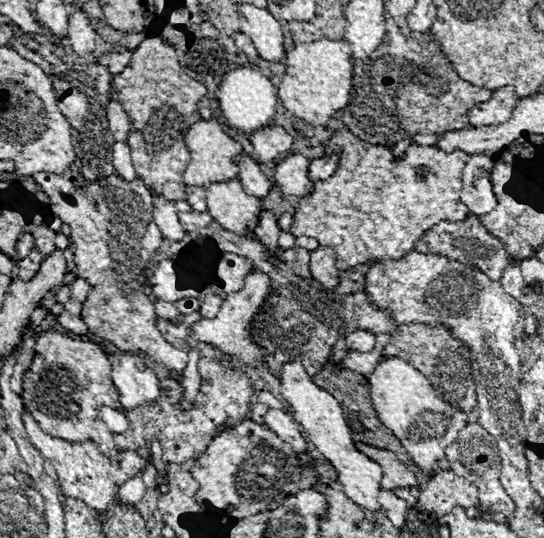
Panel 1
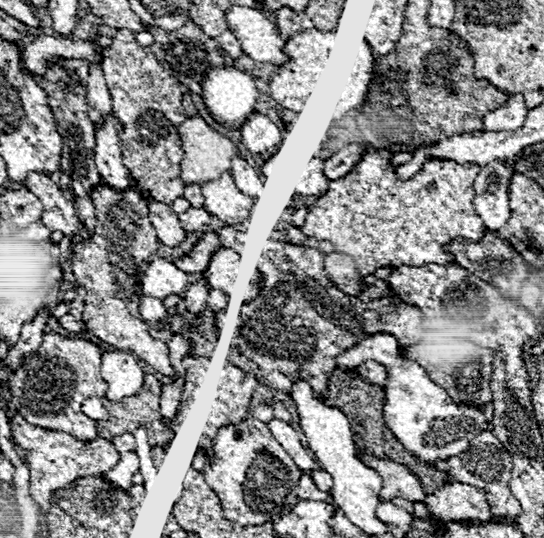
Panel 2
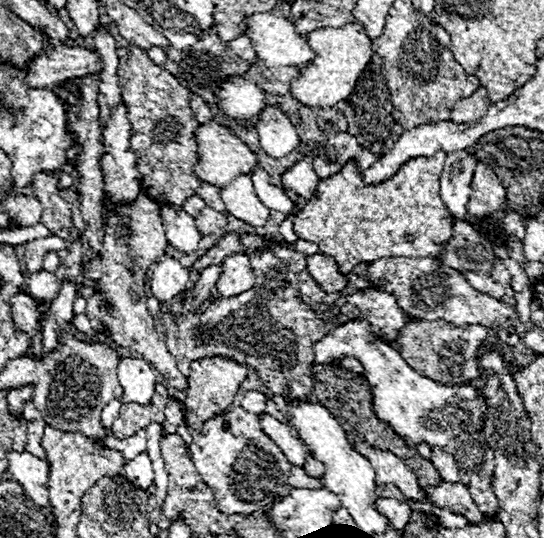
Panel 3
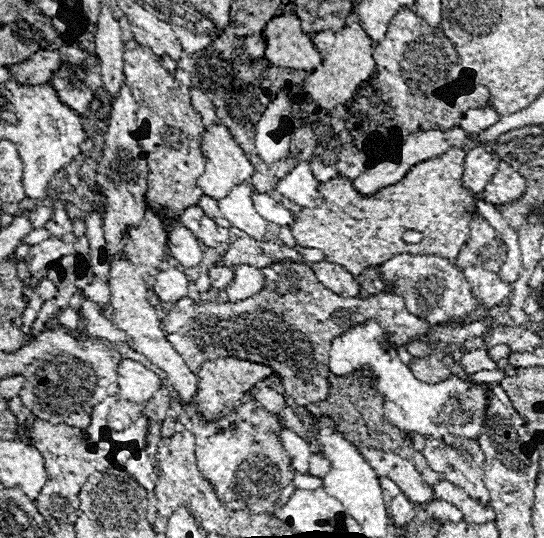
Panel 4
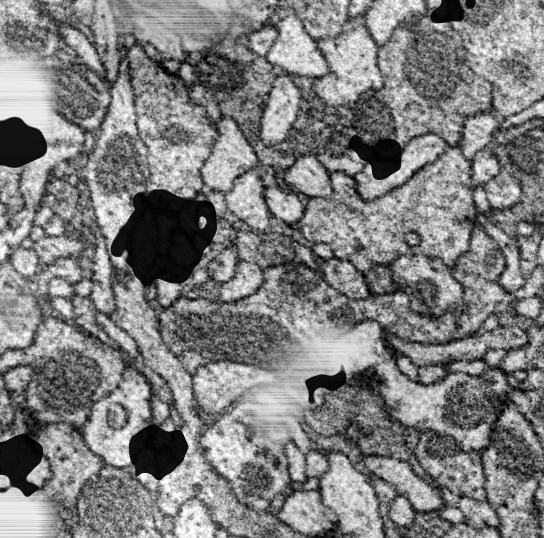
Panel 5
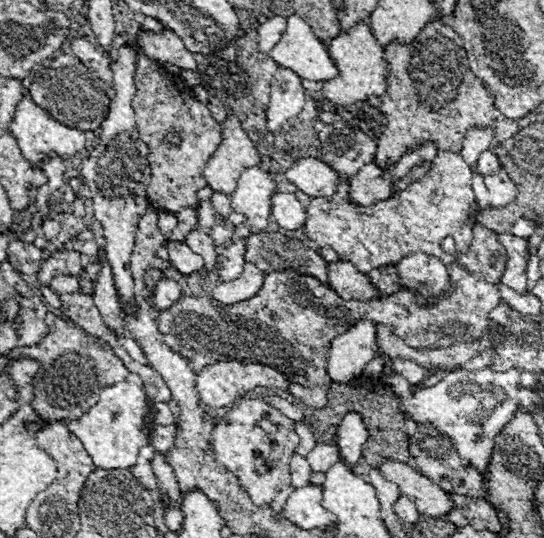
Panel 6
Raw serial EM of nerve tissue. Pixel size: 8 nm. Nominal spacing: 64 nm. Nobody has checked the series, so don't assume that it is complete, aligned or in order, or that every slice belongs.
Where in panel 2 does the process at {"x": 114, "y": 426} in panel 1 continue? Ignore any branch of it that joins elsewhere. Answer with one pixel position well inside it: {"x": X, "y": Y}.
{"x": 93, "y": 408}

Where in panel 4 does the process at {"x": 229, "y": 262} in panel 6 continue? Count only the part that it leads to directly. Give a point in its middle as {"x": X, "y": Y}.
{"x": 221, "y": 276}

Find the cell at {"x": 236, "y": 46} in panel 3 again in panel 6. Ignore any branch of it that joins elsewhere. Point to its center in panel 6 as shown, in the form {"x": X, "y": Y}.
{"x": 269, "y": 33}

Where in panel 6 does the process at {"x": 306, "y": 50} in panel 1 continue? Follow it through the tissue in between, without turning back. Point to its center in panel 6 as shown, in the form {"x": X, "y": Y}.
{"x": 362, "y": 72}

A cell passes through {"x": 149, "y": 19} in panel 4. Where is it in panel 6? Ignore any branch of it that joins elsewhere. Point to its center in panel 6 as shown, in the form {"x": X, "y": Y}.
{"x": 165, "y": 48}

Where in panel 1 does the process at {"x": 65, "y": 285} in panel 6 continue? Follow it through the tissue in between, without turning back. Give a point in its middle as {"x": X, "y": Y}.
{"x": 30, "y": 265}

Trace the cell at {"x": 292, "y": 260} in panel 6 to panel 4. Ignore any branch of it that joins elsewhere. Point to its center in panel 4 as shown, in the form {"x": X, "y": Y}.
{"x": 259, "y": 254}

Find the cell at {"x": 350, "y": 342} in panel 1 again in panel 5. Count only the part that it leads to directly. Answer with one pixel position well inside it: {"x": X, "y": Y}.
{"x": 463, "y": 407}

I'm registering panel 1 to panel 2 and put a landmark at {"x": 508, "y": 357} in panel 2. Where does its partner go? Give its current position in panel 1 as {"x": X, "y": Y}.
{"x": 489, "y": 345}

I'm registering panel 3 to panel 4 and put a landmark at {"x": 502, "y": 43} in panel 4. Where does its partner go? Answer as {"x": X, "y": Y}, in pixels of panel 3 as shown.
{"x": 496, "y": 28}

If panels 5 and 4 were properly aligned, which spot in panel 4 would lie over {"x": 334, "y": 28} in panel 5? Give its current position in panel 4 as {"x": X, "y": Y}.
{"x": 335, "y": 21}

